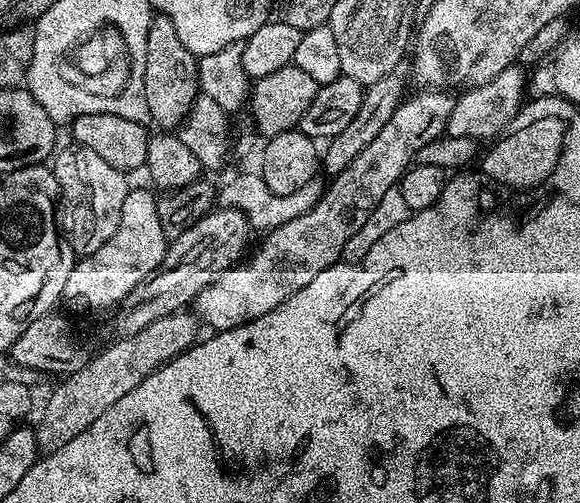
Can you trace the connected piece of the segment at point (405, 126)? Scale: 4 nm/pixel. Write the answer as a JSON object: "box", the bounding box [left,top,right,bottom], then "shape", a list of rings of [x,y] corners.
{"box":[193,88,456,332],"shape":[[[426,88],[415,93],[419,94],[404,97],[397,112],[389,116],[389,124],[381,128],[369,148],[357,155],[349,168],[330,179],[315,207],[305,212],[305,216],[297,216],[297,220],[289,220],[289,224],[270,231],[264,237],[267,239],[263,247],[251,259],[246,259],[247,266],[236,264],[221,272],[213,284],[201,288],[193,303],[193,313],[204,327],[212,326],[210,329],[218,332],[257,320],[257,316],[273,312],[277,304],[285,304],[293,292],[301,292],[305,284],[342,259],[349,236],[354,236],[361,224],[369,220],[373,208],[381,204],[381,196],[399,185],[399,179],[413,163],[414,154],[445,134],[456,95]]]}

